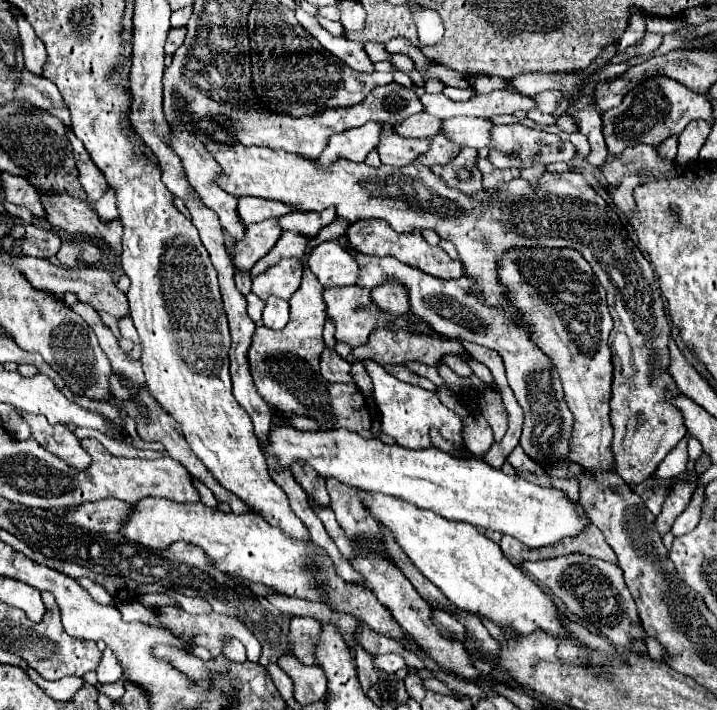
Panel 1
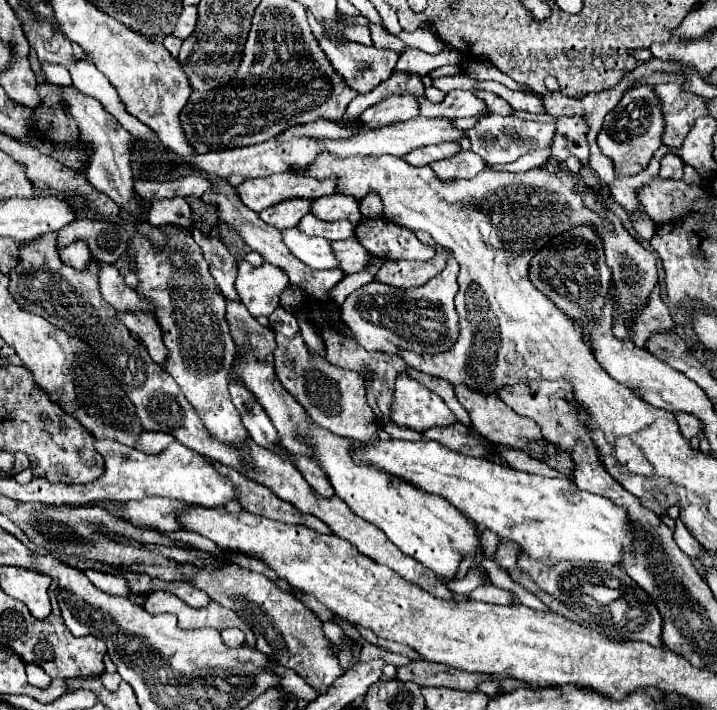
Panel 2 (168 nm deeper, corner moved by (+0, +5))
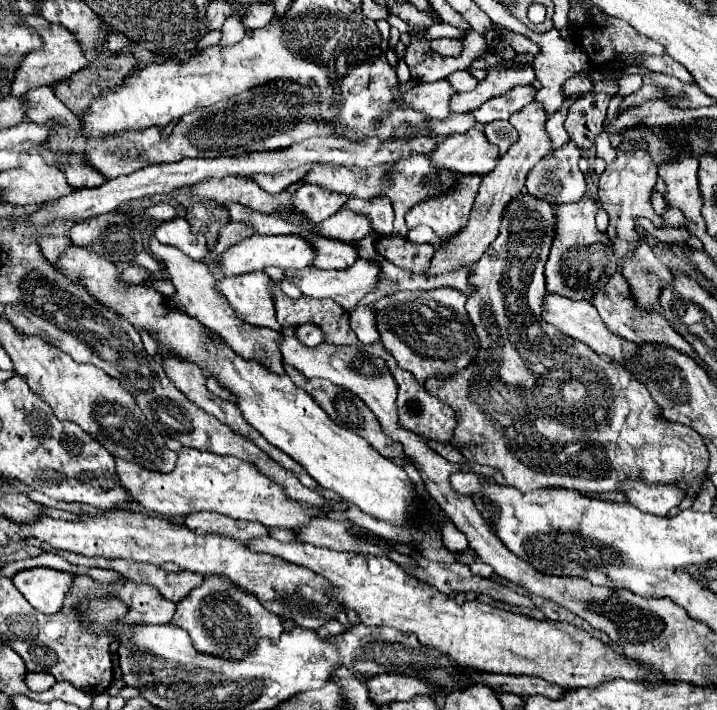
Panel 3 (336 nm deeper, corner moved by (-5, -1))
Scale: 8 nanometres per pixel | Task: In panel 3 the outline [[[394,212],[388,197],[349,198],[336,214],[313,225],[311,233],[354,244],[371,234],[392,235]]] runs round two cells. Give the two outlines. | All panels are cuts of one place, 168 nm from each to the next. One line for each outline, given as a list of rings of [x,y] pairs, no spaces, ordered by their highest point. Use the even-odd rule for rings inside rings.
[[[388,197],[349,198],[343,205],[343,209],[367,217],[372,225],[373,232],[377,236],[392,235],[394,212],[392,202]]]
[[[340,209],[332,217],[313,225],[311,233],[354,244],[373,232],[372,225],[367,217],[353,214],[350,210]]]

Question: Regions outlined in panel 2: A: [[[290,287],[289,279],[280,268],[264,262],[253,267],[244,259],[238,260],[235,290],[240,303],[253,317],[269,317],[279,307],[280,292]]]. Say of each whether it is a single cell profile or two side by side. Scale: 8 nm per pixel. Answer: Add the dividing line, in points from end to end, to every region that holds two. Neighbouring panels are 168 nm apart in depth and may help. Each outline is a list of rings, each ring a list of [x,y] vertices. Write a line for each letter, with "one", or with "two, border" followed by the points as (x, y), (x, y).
A: one

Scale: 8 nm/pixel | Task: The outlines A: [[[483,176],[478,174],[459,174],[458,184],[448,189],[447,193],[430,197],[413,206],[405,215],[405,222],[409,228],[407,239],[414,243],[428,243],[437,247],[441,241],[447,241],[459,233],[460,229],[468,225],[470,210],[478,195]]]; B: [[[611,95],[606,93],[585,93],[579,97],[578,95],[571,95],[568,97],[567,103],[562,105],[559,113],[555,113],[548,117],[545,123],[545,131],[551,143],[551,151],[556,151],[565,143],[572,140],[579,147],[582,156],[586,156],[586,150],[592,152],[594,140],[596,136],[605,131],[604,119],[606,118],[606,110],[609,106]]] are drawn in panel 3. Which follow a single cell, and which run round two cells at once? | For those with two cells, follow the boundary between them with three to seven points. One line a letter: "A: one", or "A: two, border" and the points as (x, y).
A: two, border (409, 229), (419, 224), (425, 224), (440, 241)
B: two, border (579, 97), (569, 106), (566, 111), (566, 117), (562, 122), (569, 138)

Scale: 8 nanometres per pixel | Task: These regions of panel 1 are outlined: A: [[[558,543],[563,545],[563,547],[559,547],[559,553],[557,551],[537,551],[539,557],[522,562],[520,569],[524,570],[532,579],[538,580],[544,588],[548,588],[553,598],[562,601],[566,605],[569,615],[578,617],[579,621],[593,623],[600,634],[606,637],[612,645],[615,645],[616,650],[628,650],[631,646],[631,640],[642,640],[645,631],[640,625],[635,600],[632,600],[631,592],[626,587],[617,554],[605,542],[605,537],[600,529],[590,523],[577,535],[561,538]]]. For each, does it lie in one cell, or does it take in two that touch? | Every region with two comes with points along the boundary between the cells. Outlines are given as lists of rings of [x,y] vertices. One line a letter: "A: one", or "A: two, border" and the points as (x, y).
A: two, border (533, 560), (578, 552), (617, 564)

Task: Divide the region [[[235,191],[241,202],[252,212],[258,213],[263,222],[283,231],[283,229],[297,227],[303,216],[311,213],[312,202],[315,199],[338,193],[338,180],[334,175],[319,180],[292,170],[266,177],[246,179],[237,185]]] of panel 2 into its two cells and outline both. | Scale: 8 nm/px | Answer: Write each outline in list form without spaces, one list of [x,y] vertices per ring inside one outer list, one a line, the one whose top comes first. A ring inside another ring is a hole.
[[[297,170],[255,179],[246,179],[235,188],[241,202],[252,212],[261,213],[272,204],[290,198],[306,198],[315,201],[321,196],[338,193],[337,177],[332,175],[319,180]]]
[[[290,198],[272,204],[258,215],[263,222],[283,231],[283,229],[297,227],[303,216],[311,213],[312,202],[314,201],[306,198]]]

